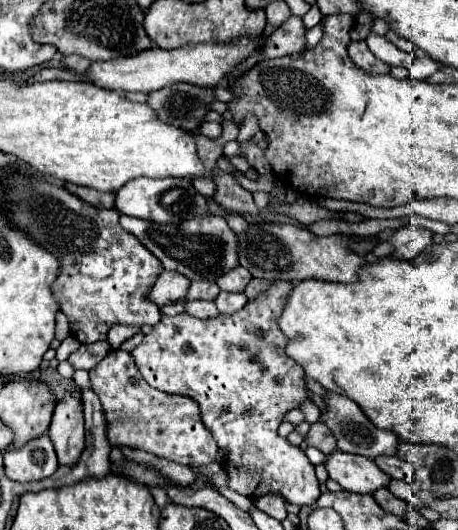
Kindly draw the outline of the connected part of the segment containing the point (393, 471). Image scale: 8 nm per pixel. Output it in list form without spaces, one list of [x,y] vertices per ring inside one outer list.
[[[380,456],[380,458],[376,458],[376,464],[380,466],[380,470],[384,470],[392,478],[400,478],[400,480],[412,482],[414,476],[416,476],[416,470],[412,468],[412,464],[400,460],[398,456],[392,456],[392,458]]]

